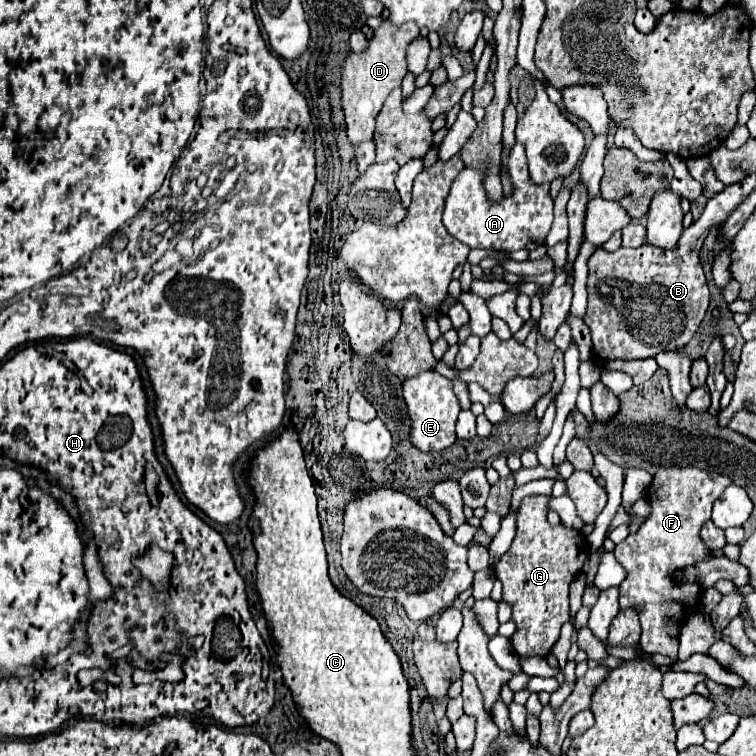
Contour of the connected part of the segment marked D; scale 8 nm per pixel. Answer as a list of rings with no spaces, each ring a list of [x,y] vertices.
[[[384,19],[382,25],[374,31],[372,39],[368,41],[368,47],[362,53],[350,51],[348,57],[344,59],[344,63],[342,63],[342,79],[340,79],[342,111],[344,111],[344,119],[346,119],[346,135],[348,135],[352,145],[358,145],[362,141],[372,141],[372,137],[374,137],[374,115],[378,115],[386,95],[394,87],[400,87],[404,75],[408,73],[408,69],[406,69],[406,47],[410,45],[410,41],[414,37],[418,37],[418,25],[416,23],[404,23],[400,27],[394,27],[388,19]]]

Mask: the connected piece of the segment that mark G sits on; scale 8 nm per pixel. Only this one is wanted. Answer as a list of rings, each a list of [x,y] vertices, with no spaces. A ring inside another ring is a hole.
[[[532,495],[520,501],[516,537],[510,549],[492,567],[496,579],[502,581],[502,601],[514,609],[512,619],[516,621],[516,633],[510,641],[520,657],[544,657],[554,647],[560,627],[570,621],[568,585],[580,573],[588,557],[588,543],[580,531],[562,525],[552,527],[546,521],[548,501],[548,495]]]

